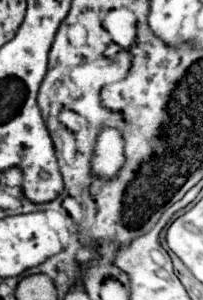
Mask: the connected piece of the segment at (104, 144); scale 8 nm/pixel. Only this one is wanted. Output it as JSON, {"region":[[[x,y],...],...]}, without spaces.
{"region":[[[114,128],[102,130],[96,142],[96,154],[92,158],[92,174],[100,178],[112,178],[124,164],[124,142]]]}

